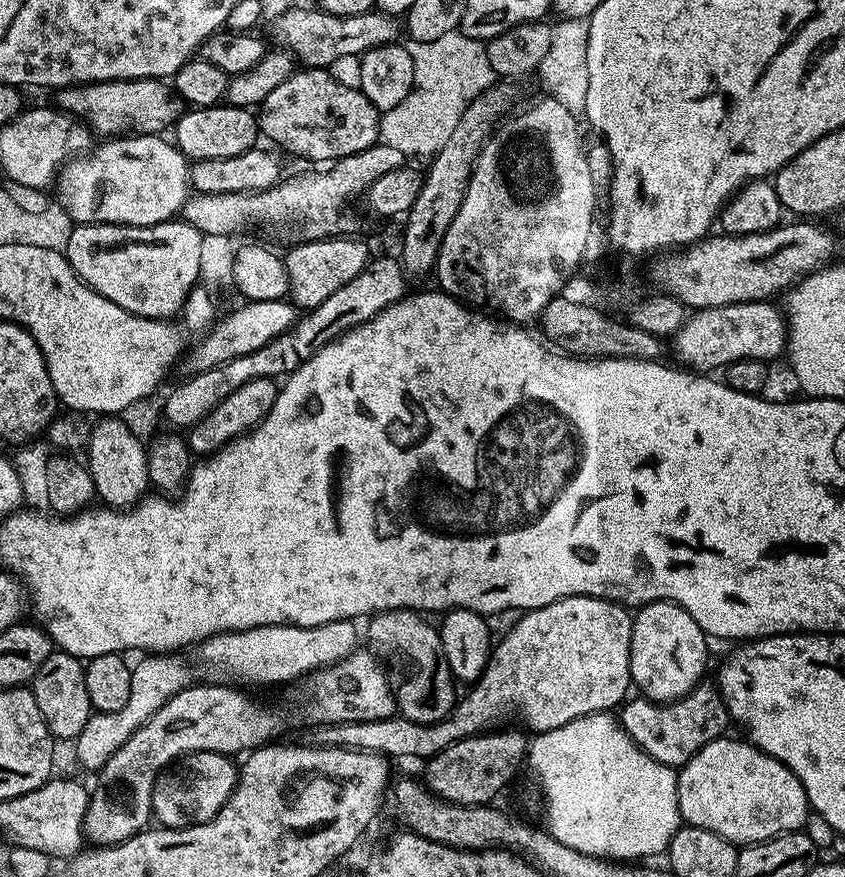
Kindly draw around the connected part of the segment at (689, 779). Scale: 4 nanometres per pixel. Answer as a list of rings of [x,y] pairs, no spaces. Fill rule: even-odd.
[[[717,738],[683,761],[678,772],[676,789],[680,803],[680,815],[685,825],[710,830],[737,846],[759,844],[783,832],[798,832],[805,827],[810,813],[808,795],[802,782],[793,772],[787,771],[778,758],[748,742]]]

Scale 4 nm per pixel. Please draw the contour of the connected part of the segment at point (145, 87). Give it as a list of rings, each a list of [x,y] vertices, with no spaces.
[[[163,79],[150,80],[101,80],[91,84],[78,84],[61,88],[56,100],[72,116],[85,120],[92,128],[108,132],[109,137],[120,138],[125,134],[150,136],[171,129],[182,115],[182,101],[168,88]]]

